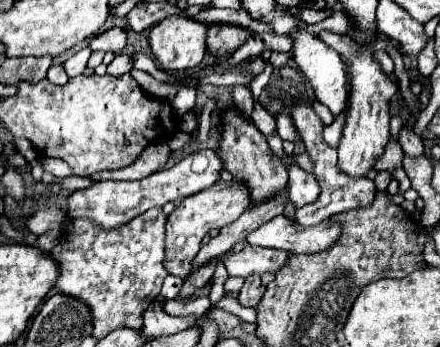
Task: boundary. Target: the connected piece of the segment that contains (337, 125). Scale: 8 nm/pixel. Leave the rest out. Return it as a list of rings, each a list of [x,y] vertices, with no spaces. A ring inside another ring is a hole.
[[[341,112],[339,116],[335,116],[333,122],[323,128],[323,140],[331,148],[337,148],[339,146],[339,140],[341,140],[341,134],[343,134],[343,128],[345,128],[345,112]]]

